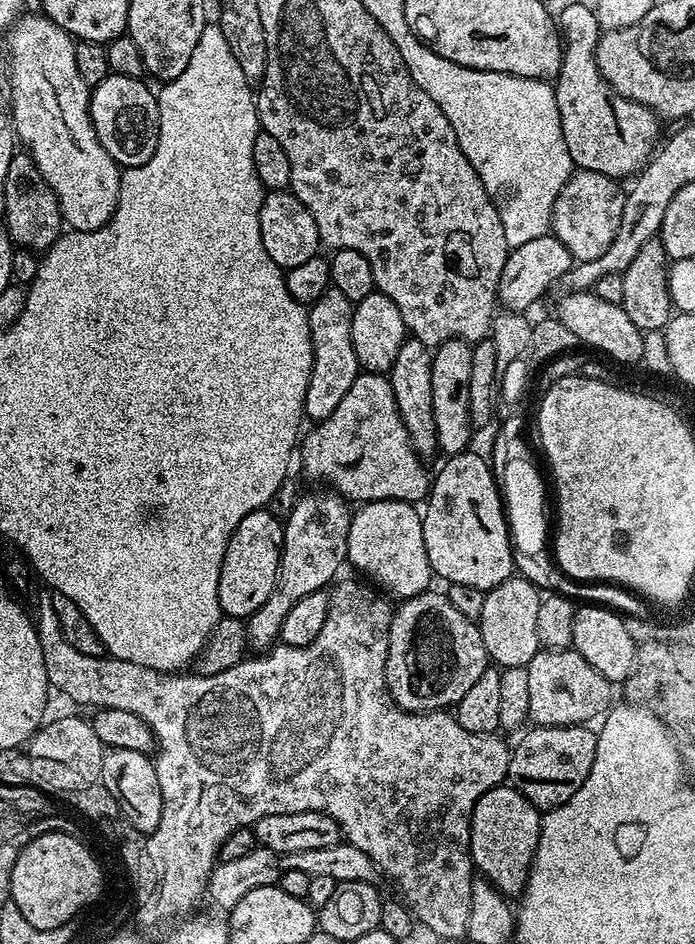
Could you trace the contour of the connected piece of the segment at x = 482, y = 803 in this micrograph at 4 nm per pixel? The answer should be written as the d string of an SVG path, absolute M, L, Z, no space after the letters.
M511 786L486 790L474 806L470 822L473 869L483 879L489 880L505 898L516 898L523 893L528 868L536 856L541 815L541 809L535 808L517 788Z

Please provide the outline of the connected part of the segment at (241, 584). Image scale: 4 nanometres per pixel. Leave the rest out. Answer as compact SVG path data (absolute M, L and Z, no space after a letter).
M267 507L246 514L246 518L238 522L238 530L234 530L226 546L226 554L222 558L222 574L218 578L218 602L223 615L247 618L260 609L266 598L270 598L276 588L283 541L284 526L281 517L275 516Z

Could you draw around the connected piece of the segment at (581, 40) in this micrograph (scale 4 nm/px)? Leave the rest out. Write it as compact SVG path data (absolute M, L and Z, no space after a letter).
M578 2L576 16L558 16L558 24L562 29L562 59L560 74L555 77L556 101L562 118L562 138L566 138L566 150L570 150L570 158L577 169L586 172L597 172L617 182L623 176L632 178L652 159L662 140L662 120L655 112L633 100L622 98L604 81L596 65L596 42L598 25L595 11L589 16L584 12L589 5Z

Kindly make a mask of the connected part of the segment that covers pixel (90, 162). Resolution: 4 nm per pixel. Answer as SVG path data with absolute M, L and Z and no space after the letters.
M24 14L8 29L6 43L8 43L8 100L12 103L12 108L10 107L10 119L17 141L32 156L34 163L36 163L38 170L42 174L42 178L46 180L51 190L57 196L57 201L60 204L60 213L63 216L63 223L71 231L93 232L102 226L106 226L118 206L118 198L120 197L120 173L122 169L119 164L114 162L114 158L110 158L110 154L106 154L102 142L98 142L98 134L92 125L92 116L88 113L90 89L87 82L82 78L82 74L78 70L78 62L76 61L77 41L69 32L62 30L62 26L58 26L55 22L49 20L47 16L43 14Z

